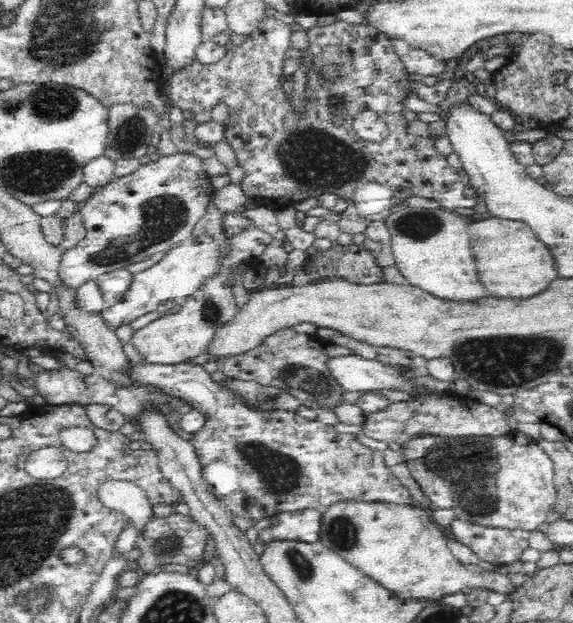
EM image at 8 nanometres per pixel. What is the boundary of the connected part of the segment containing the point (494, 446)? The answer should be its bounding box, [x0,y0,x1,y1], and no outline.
[400,431,556,531]

